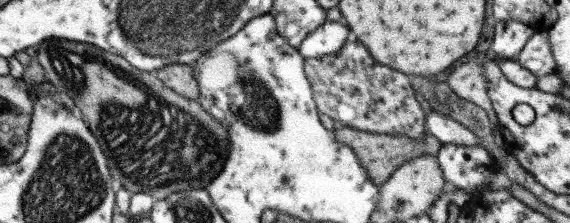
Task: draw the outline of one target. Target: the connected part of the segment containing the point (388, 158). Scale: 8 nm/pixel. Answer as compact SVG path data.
M335 126L332 131L335 141L350 147L357 158L359 165L367 172L367 178L371 184L379 187L400 167L404 162L421 155L435 156L439 149L439 142L429 137L429 143L424 140L411 139L407 136L395 134L377 134L359 131L347 126Z

